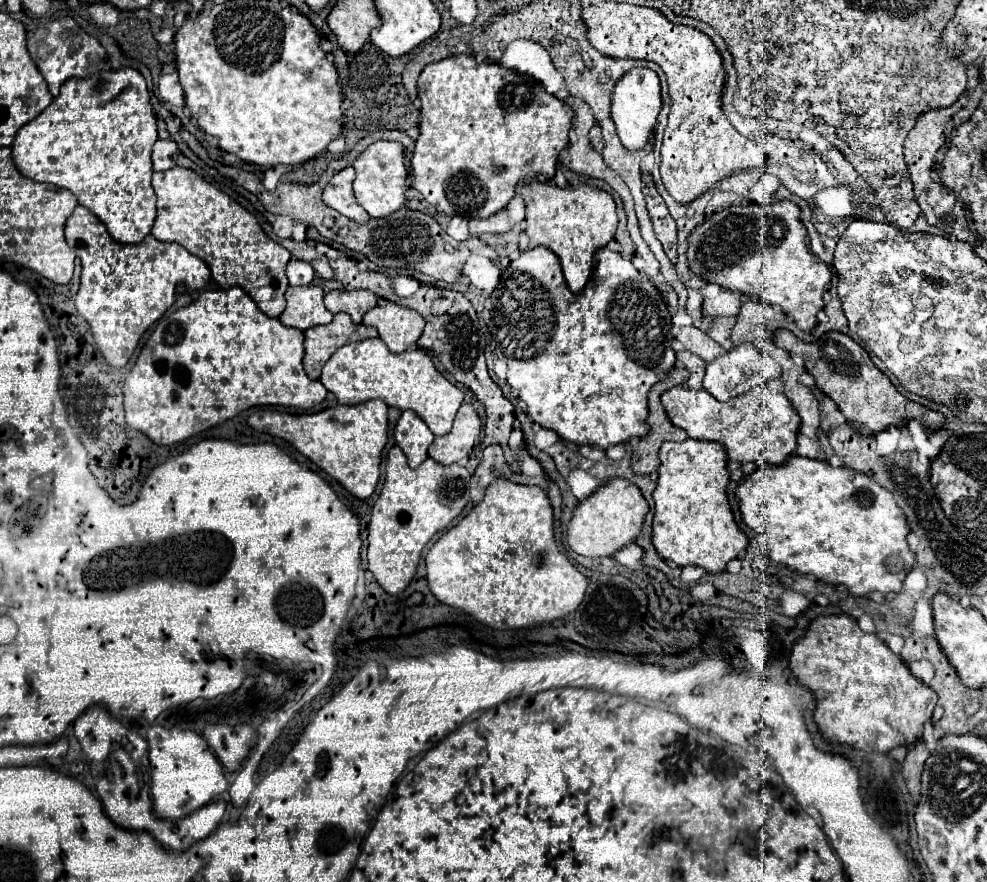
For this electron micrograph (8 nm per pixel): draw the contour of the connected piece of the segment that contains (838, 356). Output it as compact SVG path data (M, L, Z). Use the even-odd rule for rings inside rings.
M776 330L774 344L782 350L788 350L790 354L796 354L796 356L804 358L806 372L810 372L814 376L816 386L836 402L836 406L846 416L846 420L852 428L868 432L864 436L878 434L878 432L882 432L890 426L902 426L910 420L922 422L928 430L940 430L946 422L946 418L942 414L932 412L932 410L904 398L892 386L888 376L872 364L868 352L846 334L828 332L818 342L806 344L806 342L798 340L788 330Z

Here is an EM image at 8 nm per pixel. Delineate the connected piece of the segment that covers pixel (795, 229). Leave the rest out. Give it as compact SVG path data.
M788 200L776 202L772 206L760 206L756 202L738 204L732 208L726 208L722 212L716 212L712 218L704 220L704 224L696 226L690 236L688 246L688 264L690 270L726 290L738 290L748 296L758 296L766 304L776 304L784 310L784 314L790 314L796 322L796 326L804 332L812 332L816 326L816 314L824 308L824 292L830 284L830 268L812 254L810 250L810 238L800 222L800 208Z

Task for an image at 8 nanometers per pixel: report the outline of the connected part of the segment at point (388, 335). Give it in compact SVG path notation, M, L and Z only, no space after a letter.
M378 298L378 306L368 310L362 320L364 326L374 326L380 334L380 340L392 352L404 352L416 346L422 330L424 318L406 306Z

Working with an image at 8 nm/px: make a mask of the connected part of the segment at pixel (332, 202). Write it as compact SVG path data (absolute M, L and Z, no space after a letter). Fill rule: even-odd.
M352 166L334 174L332 180L328 182L328 186L324 188L324 198L322 200L330 208L338 210L342 216L354 220L356 224L366 224L370 220L370 216L364 212L364 208L354 198L354 190L352 190L354 176L356 174L354 174Z

